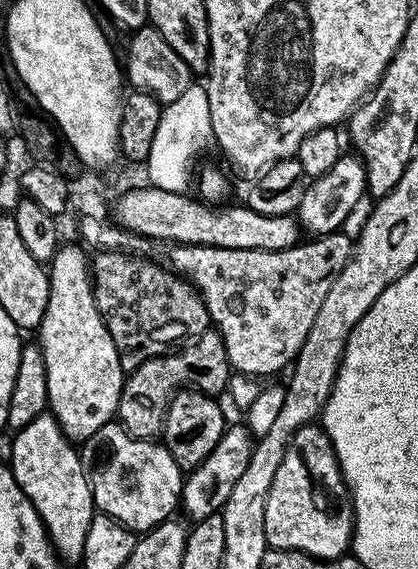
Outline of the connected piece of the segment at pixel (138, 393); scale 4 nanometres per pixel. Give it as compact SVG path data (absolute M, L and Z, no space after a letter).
M209 328L180 349L184 348L177 354L168 352L145 357L144 363L125 377L116 413L120 425L131 438L152 440L163 431L168 402L177 390L191 388L209 396L220 396L220 393L223 395L227 391L230 367L226 344L218 331Z

